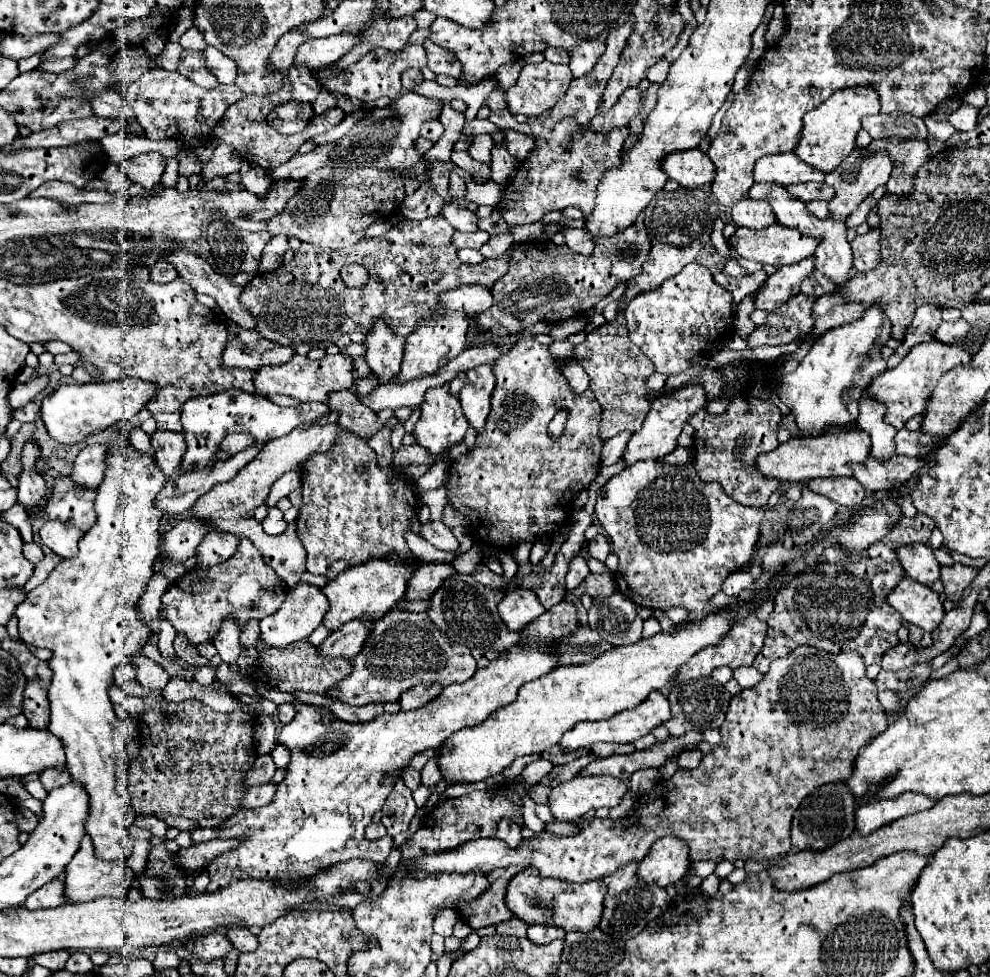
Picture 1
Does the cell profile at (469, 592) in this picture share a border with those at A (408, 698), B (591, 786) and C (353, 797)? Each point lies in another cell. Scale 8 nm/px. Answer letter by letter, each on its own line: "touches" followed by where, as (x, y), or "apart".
A: apart
B: apart
C: touches (513, 644)

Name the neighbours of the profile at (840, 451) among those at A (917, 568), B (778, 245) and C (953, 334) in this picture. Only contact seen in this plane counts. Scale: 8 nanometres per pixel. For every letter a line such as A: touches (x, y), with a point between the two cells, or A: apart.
A: apart
B: apart
C: apart

